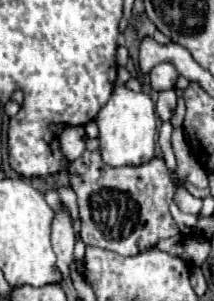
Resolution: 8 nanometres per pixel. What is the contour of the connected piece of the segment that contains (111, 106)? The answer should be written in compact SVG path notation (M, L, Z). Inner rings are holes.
M116 86L108 104L94 118L100 134L100 154L110 166L140 166L154 158L156 146L156 110L154 102L144 92L132 92L126 86Z

